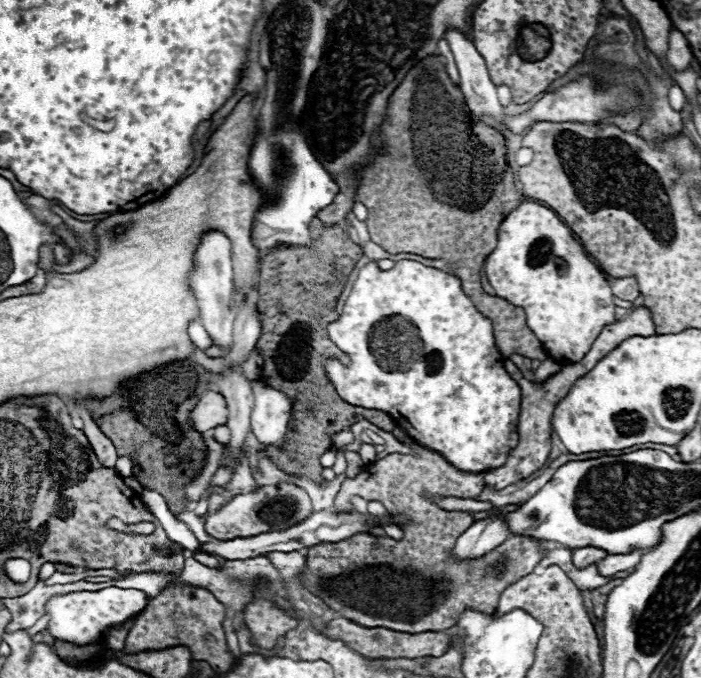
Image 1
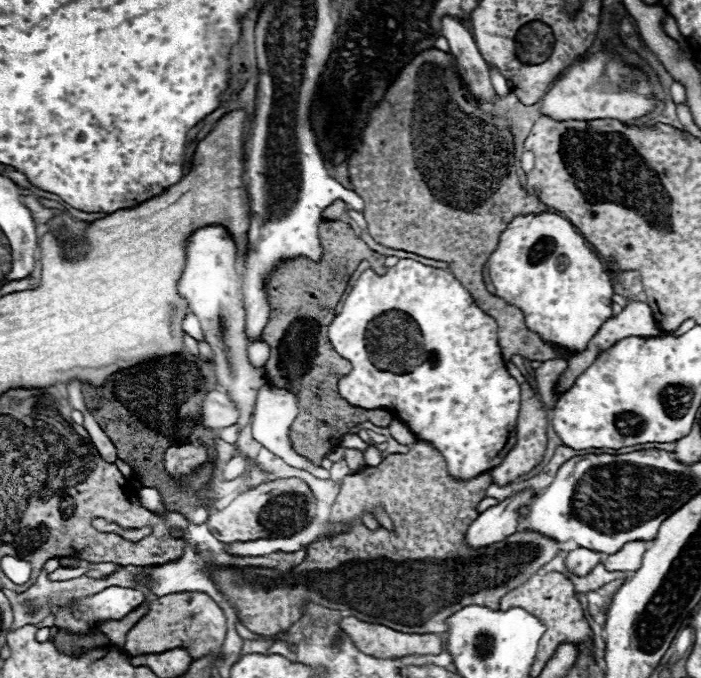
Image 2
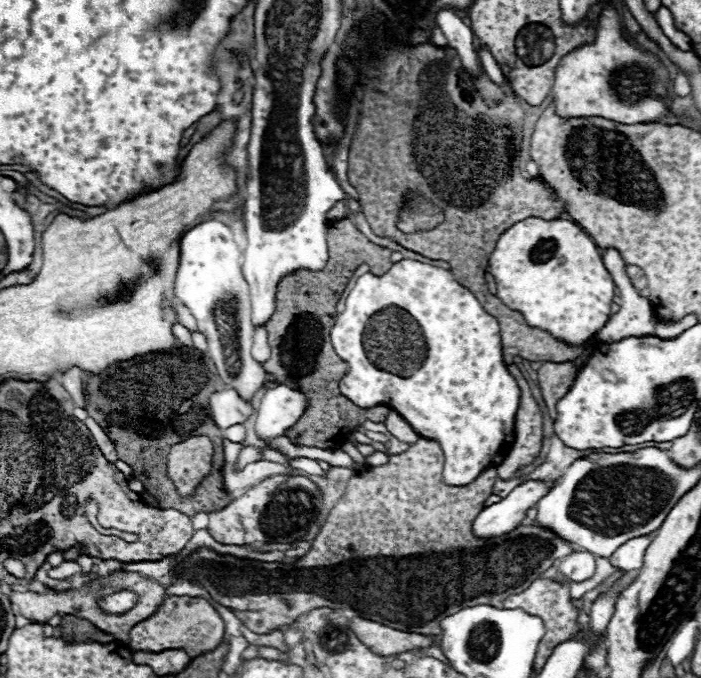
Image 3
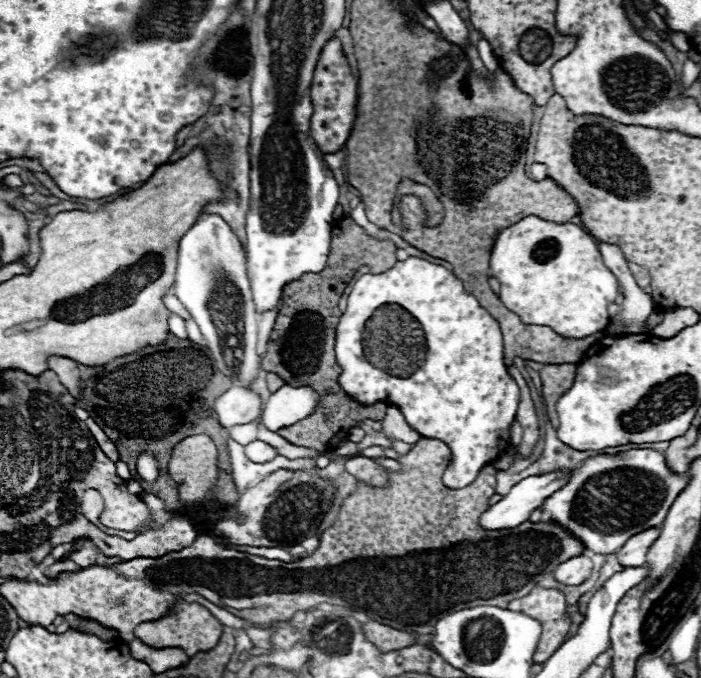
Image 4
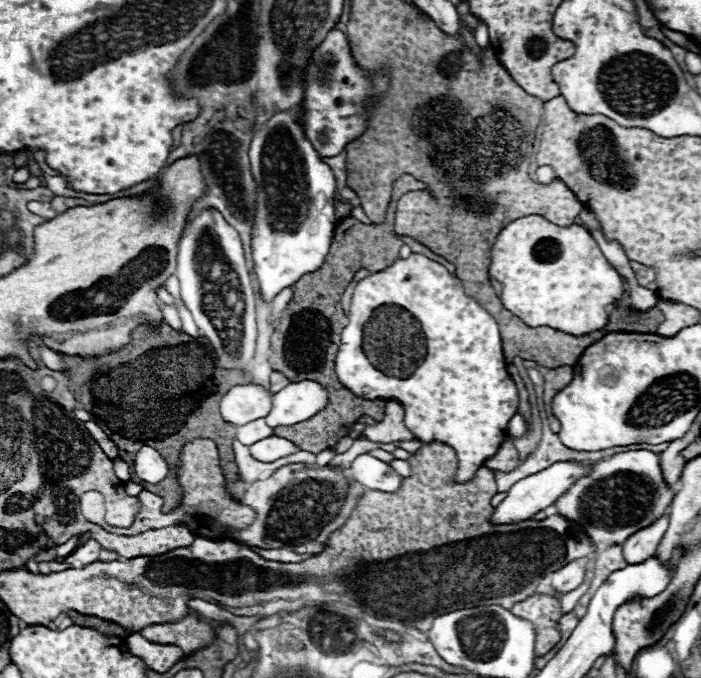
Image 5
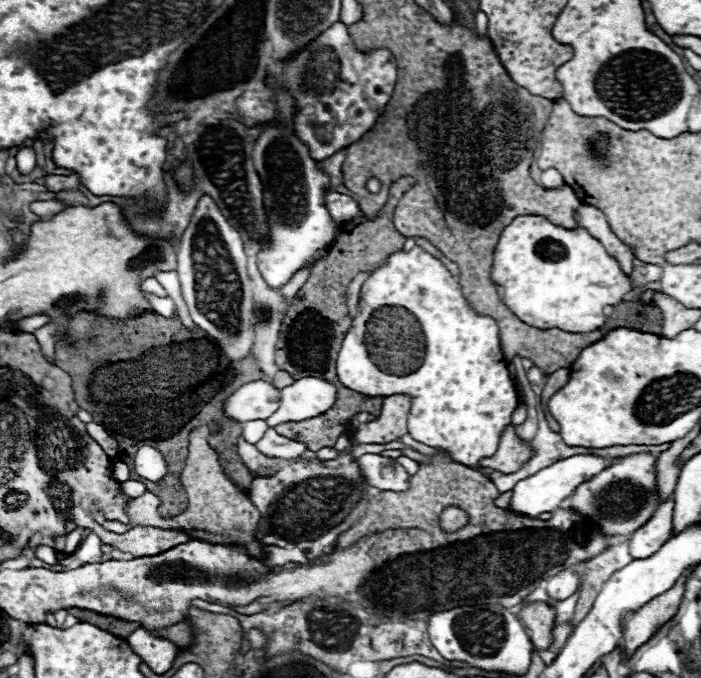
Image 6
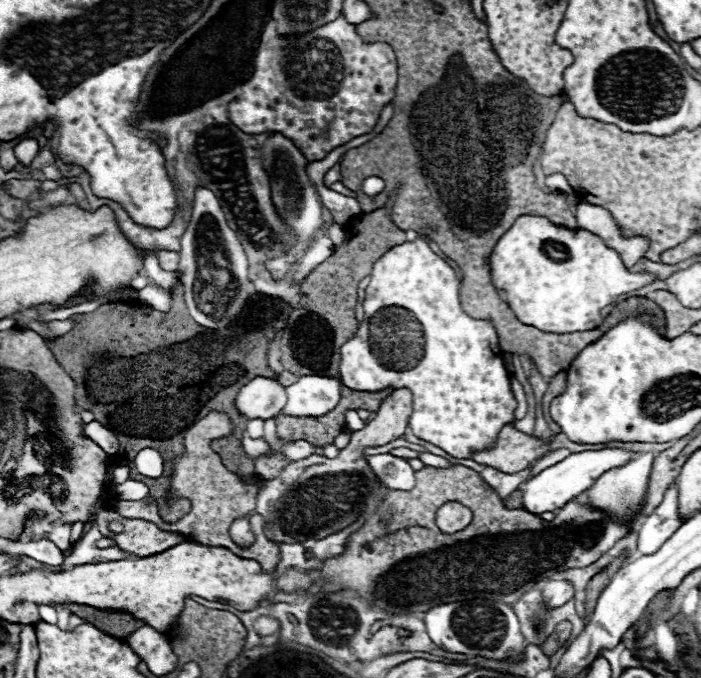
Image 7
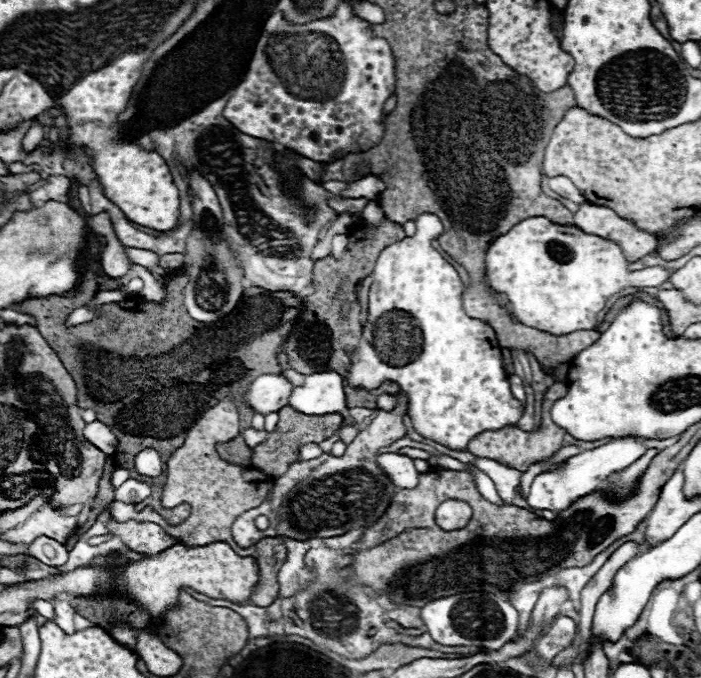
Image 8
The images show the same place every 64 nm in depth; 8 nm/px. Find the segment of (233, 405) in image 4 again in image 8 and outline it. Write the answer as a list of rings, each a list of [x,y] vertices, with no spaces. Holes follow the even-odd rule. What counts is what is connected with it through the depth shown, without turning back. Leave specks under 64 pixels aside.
[[[262,374],[258,376],[246,394],[246,402],[254,408],[254,412],[268,414],[278,412],[284,408],[290,400],[290,394],[294,390],[294,384],[286,380],[286,376],[280,374]]]

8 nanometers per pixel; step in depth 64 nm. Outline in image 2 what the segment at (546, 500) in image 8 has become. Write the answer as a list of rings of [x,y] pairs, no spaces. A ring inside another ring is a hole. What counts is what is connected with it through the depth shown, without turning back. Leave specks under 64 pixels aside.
[[[526,488],[500,504],[484,510],[478,514],[478,518],[470,524],[466,532],[466,542],[472,548],[484,548],[486,544],[494,544],[498,540],[504,540],[506,536],[516,532],[516,520],[520,508],[528,506],[536,498],[536,492],[532,488]]]

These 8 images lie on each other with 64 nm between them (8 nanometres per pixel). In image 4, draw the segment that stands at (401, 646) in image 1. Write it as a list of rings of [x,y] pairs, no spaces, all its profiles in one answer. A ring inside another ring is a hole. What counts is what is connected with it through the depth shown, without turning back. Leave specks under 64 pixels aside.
[[[366,622],[362,628],[364,628],[368,640],[374,640],[374,644],[378,644],[378,648],[382,648],[382,652],[400,650],[406,644],[412,644],[416,640],[414,636],[410,636],[406,632],[394,630],[390,626],[384,626],[384,624],[378,624],[378,622]]]

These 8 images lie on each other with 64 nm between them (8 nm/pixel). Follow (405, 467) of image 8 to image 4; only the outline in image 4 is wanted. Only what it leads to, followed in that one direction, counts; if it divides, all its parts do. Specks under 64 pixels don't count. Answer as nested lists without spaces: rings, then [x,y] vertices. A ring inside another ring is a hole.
[[[356,456],[346,462],[346,470],[360,482],[370,486],[388,486],[388,474],[386,468],[376,464],[372,458]]]

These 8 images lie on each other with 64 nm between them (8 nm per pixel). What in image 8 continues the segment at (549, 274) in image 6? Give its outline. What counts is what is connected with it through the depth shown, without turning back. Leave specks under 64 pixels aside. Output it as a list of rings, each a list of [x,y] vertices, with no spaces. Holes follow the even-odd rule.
[[[526,218],[516,226],[512,226],[506,234],[498,236],[486,250],[484,264],[486,264],[488,284],[494,290],[506,294],[514,318],[530,328],[548,332],[552,336],[564,336],[576,332],[578,328],[594,328],[598,312],[604,308],[604,302],[612,294],[628,286],[638,286],[638,288],[660,286],[672,274],[668,268],[662,266],[650,266],[644,268],[642,272],[628,272],[628,264],[624,262],[624,252],[616,242],[594,234],[586,234],[576,226],[554,224],[546,218]]]

